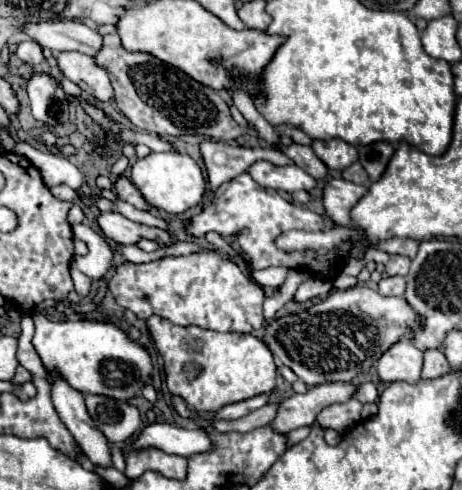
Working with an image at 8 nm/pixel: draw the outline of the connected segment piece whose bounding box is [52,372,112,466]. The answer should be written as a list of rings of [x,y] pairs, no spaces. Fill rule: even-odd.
[[[54,374],[52,382],[52,402],[60,416],[60,420],[66,424],[66,428],[72,432],[78,446],[84,450],[84,454],[90,458],[92,464],[100,466],[112,466],[110,462],[110,450],[106,436],[94,426],[90,414],[86,412],[84,394],[70,388],[62,376]]]

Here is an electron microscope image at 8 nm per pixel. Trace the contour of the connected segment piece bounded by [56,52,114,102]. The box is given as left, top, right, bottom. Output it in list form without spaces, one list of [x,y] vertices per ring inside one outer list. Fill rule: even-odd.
[[[58,52],[56,60],[62,76],[78,84],[88,96],[94,96],[96,100],[102,100],[102,102],[112,100],[114,92],[110,86],[108,72],[96,66],[94,58],[82,52]]]

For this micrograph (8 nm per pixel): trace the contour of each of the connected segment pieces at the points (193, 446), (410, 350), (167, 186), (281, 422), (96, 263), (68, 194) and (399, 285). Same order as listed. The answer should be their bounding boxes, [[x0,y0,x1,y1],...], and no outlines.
[[134,422,212,456],[376,340,422,382],[130,152,206,214],[270,382,358,434],[72,223,112,280],[50,186,78,202],[378,276,406,296]]

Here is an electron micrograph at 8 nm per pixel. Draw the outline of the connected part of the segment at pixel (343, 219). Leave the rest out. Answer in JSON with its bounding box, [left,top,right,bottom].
[322,178,364,224]

